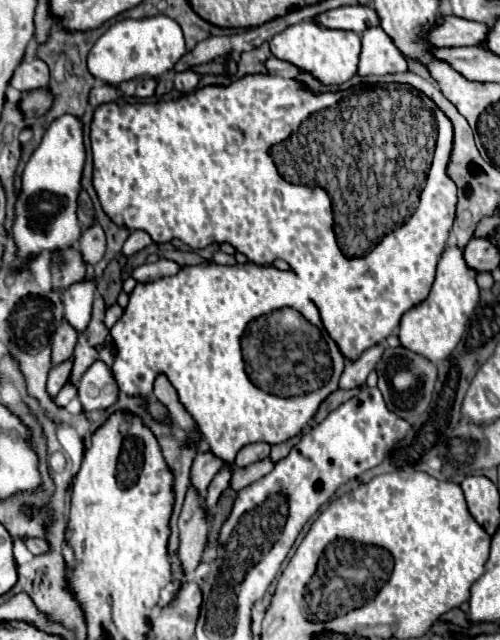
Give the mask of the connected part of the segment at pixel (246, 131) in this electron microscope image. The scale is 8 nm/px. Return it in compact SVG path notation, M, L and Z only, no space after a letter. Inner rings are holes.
M246 75L246 77L242 77L242 79L238 79L238 81L234 81L230 87L218 87L218 85L210 85L210 87L204 87L204 89L198 89L198 91L194 91L194 93L190 93L190 95L182 95L180 99L176 99L176 101L156 101L156 103L124 103L122 107L118 105L118 103L104 103L104 105L100 105L100 107L96 107L96 111L94 111L94 117L92 117L92 123L90 123L90 147L92 147L92 157L94 157L94 179L92 179L92 183L94 183L94 189L96 189L96 195L98 195L98 199L100 199L100 205L102 205L102 209L104 209L104 213L116 223L116 225L120 225L120 227L126 227L126 229L130 229L130 231L136 231L136 229L144 229L150 237L152 237L152 241L154 243L170 243L172 239L180 239L182 243L186 243L186 245L190 245L192 249L202 249L202 247L206 247L206 245L210 245L210 243L230 243L236 251L240 251L240 253L244 253L250 261L254 261L254 263L274 263L276 259L284 259L288 265L290 265L290 269L298 275L294 275L292 271L280 271L280 269L276 269L276 267L264 267L264 265L254 265L254 263L248 263L248 265L218 265L218 263L214 263L214 261L206 261L206 263L200 263L200 265L192 265L192 267L182 267L176 275L172 275L172 277L162 277L162 279L158 279L158 281L152 281L152 283L138 283L136 285L136 289L132 291L132 295L130 295L130 303L128 303L128 307L124 309L124 315L118 319L118 323L112 327L112 331L110 331L110 335L112 335L112 341L114 341L114 349L116 349L116 355L114 355L114 365L112 365L112 375L114 375L114 379L116 379L116 383L118 383L118 387L120 387L120 391L124 391L126 395L134 395L134 397L150 397L152 395L152 387L154 387L154 381L156 381L156 377L158 375L166 375L168 377L168 381L172 383L172 387L176 389L176 393L178 393L178 401L184 405L184 409L192 415L192 419L194 419L194 429L198 431L198 435L200 435L200 441L196 443L196 451L200 451L200 443L204 441L204 443L208 443L208 447L210 447L210 453L214 455L214 457L218 457L228 469L232 469L234 467L234 457L236 457L236 453L244 447L244 445L250 445L250 443L258 443L258 441L264 441L264 443L268 443L268 445L278 445L278 443L284 443L284 441L288 441L288 439L292 439L292 437L296 437L300 431L302 431L302 427L314 417L314 413L316 413L316 409L320 407L320 403L332 393L332 391L336 391L338 389L338 379L340 379L340 375L342 375L342 369L344 369L344 359L348 359L348 361L356 361L366 349L370 349L370 347L374 347L374 345L378 345L380 341L384 341L390 333L392 333L392 329L394 327L398 327L398 323L400 323L400 319L402 319L402 315L408 311L408 309L412 309L412 307L416 307L416 305L420 305L426 297L428 297L428 291L430 291L430 285L432 285L432 281L434 281L434 273L436 273L436 265L438 265L438 259L440 259L440 255L442 255L442 251L444 251L444 243L446 243L446 237L448 237L448 233L450 233L450 227L452 227L452 221L454 221L454 211L456 211L456 185L452 185L452 181L448 181L448 175L444 173L444 169L446 169L446 165L448 165L448 153L452 151L452 123L448 121L448 117L444 117L444 113L440 113L440 109L436 109L436 105L430 101L430 99L426 99L426 97L422 97L420 93L416 93L412 87L408 87L404 85L398 85L398 83L384 83L384 85L356 85L356 87L352 87L352 89L348 89L346 93L344 91L338 91L338 93L322 93L322 95L314 95L314 93L310 93L310 91L306 91L304 89L304 85L300 85L296 79L284 79L284 77L272 77L272 75ZM324 107L328 107L328 109L332 109L332 117L336 117L336 129L348 129L348 137L352 137L352 141L344 141L344 145L340 145L340 149L368 149L368 157L372 157L372 153L392 153L392 137L408 137L408 151L404 151L404 153L416 153L416 149L420 147L420 149L426 149L428 145L430 145L430 149L426 151L426 153L434 153L432 155L432 165L430 165L430 169L428 169L428 177L426 177L426 183L424 183L424 189L422 189L422 193L420 193L420 205L418 205L418 209L416 209L416 213L400 227L400 229L396 229L396 233L388 233L388 237L384 237L382 241L380 241L380 245L376 245L376 249L372 249L372 253L368 253L368 257L360 257L360 259L356 259L356 261L348 261L342 253L340 253L340 247L336 245L335 233L333 230L334 224L334 216L332 212L332 206L330 198L324 189L317 186L307 186L301 184L292 184L286 183L278 173L276 173L276 167L274 167L274 161L272 161L272 157L268 155L268 147L272 147L272 141L284 141L284 137L290 137L298 127L300 127L300 121L304 121L306 117L312 117L312 113L316 113L316 111L320 111L320 109L324 109Z

